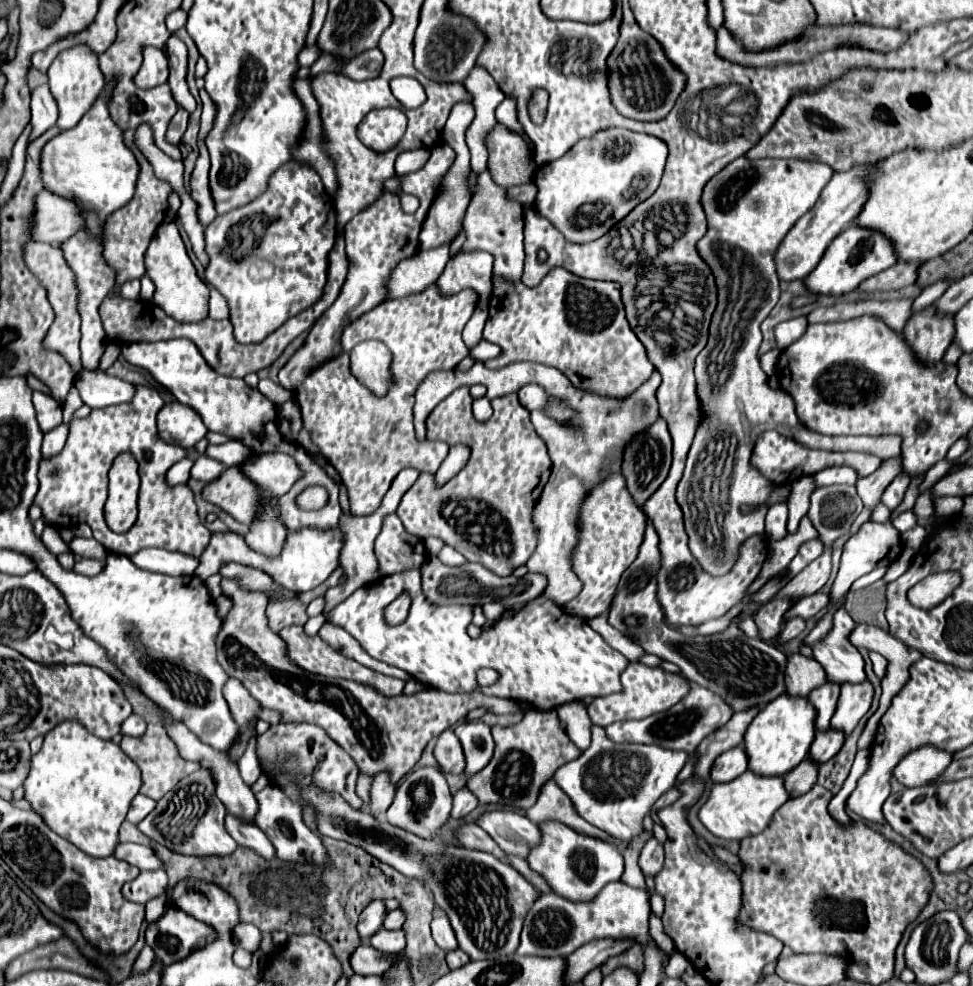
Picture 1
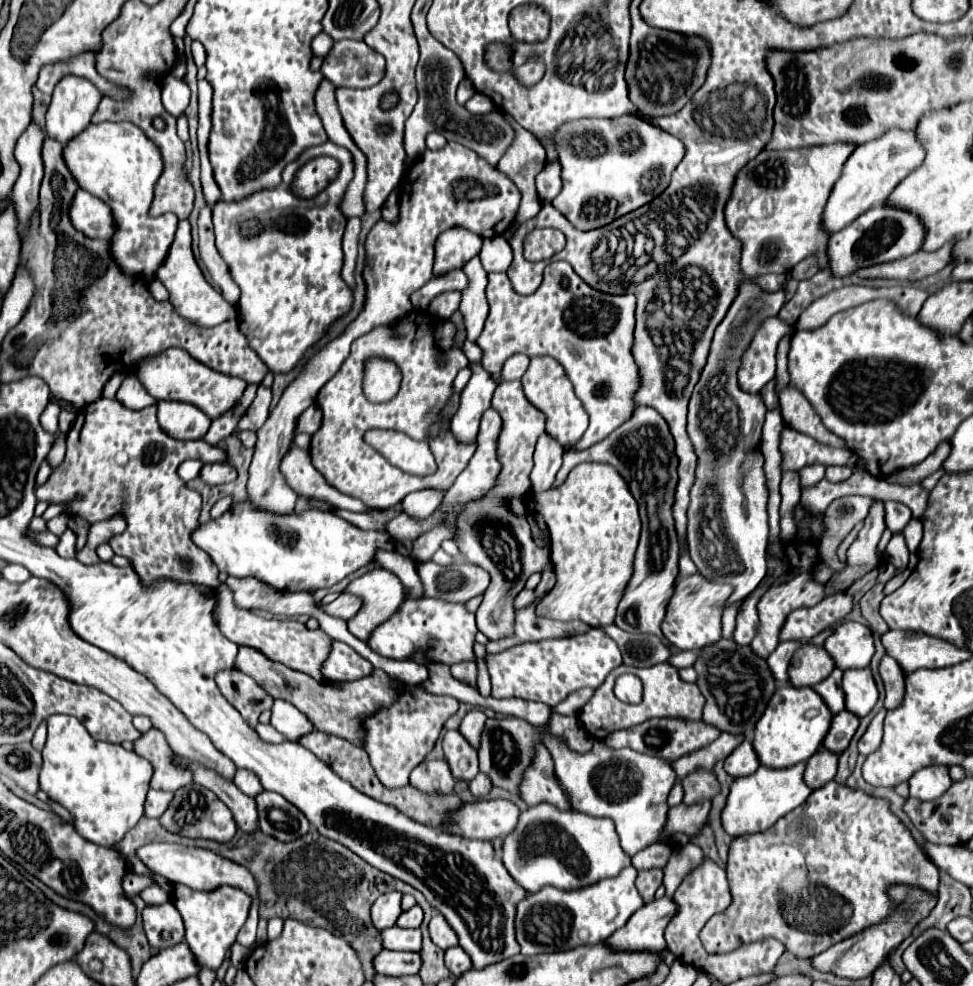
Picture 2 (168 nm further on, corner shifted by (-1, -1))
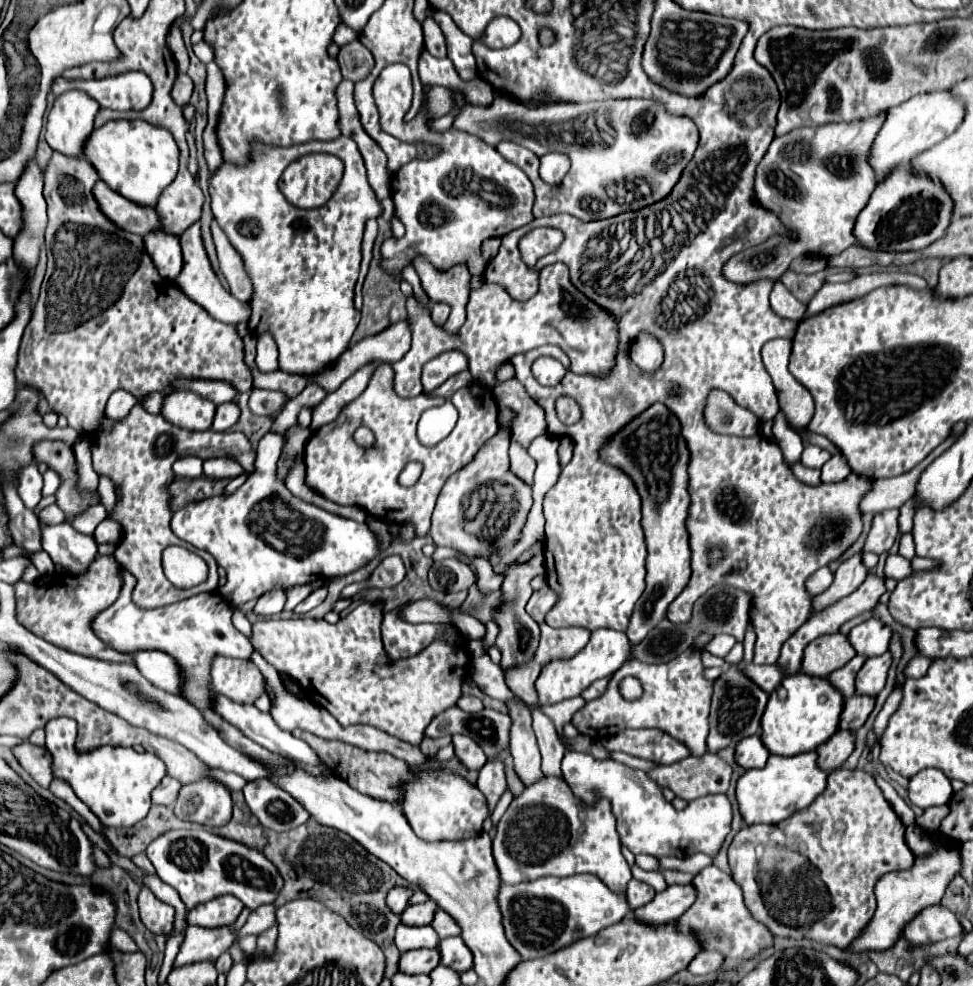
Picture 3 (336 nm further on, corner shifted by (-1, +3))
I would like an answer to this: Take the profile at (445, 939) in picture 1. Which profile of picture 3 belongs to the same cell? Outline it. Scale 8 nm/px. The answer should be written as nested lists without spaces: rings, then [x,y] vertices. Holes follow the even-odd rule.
[[[437,909],[435,911],[435,919],[431,923],[431,927],[435,929],[435,933],[445,939],[445,937],[453,937],[453,935],[459,935],[461,929],[457,927],[457,923],[453,921],[453,917],[449,917],[443,909]]]

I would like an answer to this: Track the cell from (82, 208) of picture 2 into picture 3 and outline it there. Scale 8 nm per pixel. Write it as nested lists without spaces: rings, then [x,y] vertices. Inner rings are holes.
[[[103,181],[95,183],[93,193],[95,193],[95,201],[99,201],[99,209],[103,209],[103,215],[111,223],[119,225],[119,229],[123,231],[145,235],[161,227],[155,209],[145,209],[127,201],[119,193],[111,191]]]

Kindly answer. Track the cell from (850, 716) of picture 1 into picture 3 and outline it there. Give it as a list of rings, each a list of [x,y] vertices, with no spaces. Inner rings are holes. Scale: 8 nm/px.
[[[883,653],[879,657],[871,657],[863,663],[855,677],[855,693],[867,693],[867,697],[877,697],[877,693],[885,687],[887,669],[891,665],[891,653]]]

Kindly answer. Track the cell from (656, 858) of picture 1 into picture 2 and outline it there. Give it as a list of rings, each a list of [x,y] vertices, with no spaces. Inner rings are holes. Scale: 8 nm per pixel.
[[[649,869],[649,871],[639,871],[637,875],[637,881],[635,881],[635,887],[639,891],[639,895],[645,899],[645,901],[651,901],[657,887],[661,885],[663,881],[663,871],[661,869]]]

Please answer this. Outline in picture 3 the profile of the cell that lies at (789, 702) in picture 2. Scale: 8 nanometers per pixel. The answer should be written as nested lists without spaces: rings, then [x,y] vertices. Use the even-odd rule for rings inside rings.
[[[805,673],[787,675],[775,693],[769,695],[767,709],[761,717],[761,741],[771,755],[781,757],[813,751],[837,731],[841,711],[843,697],[827,679],[809,677]]]

